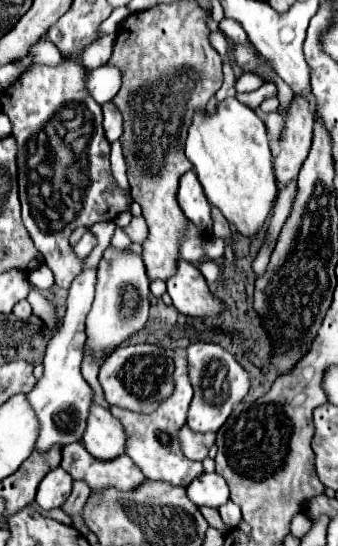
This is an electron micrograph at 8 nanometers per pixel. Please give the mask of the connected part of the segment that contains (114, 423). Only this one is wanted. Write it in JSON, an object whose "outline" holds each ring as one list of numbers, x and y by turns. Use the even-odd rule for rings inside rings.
{"outline":[[92,403,82,441,96,459,114,459,124,453,126,437,120,421,108,409]]}

